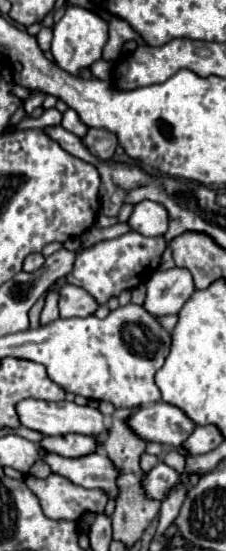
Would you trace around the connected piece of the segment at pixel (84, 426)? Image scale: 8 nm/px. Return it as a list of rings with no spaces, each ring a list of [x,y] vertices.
[[[25,399],[17,405],[19,419],[23,427],[41,431],[43,435],[67,435],[67,433],[81,433],[81,435],[103,435],[107,433],[103,413],[89,405],[77,405],[69,401],[37,401]]]

